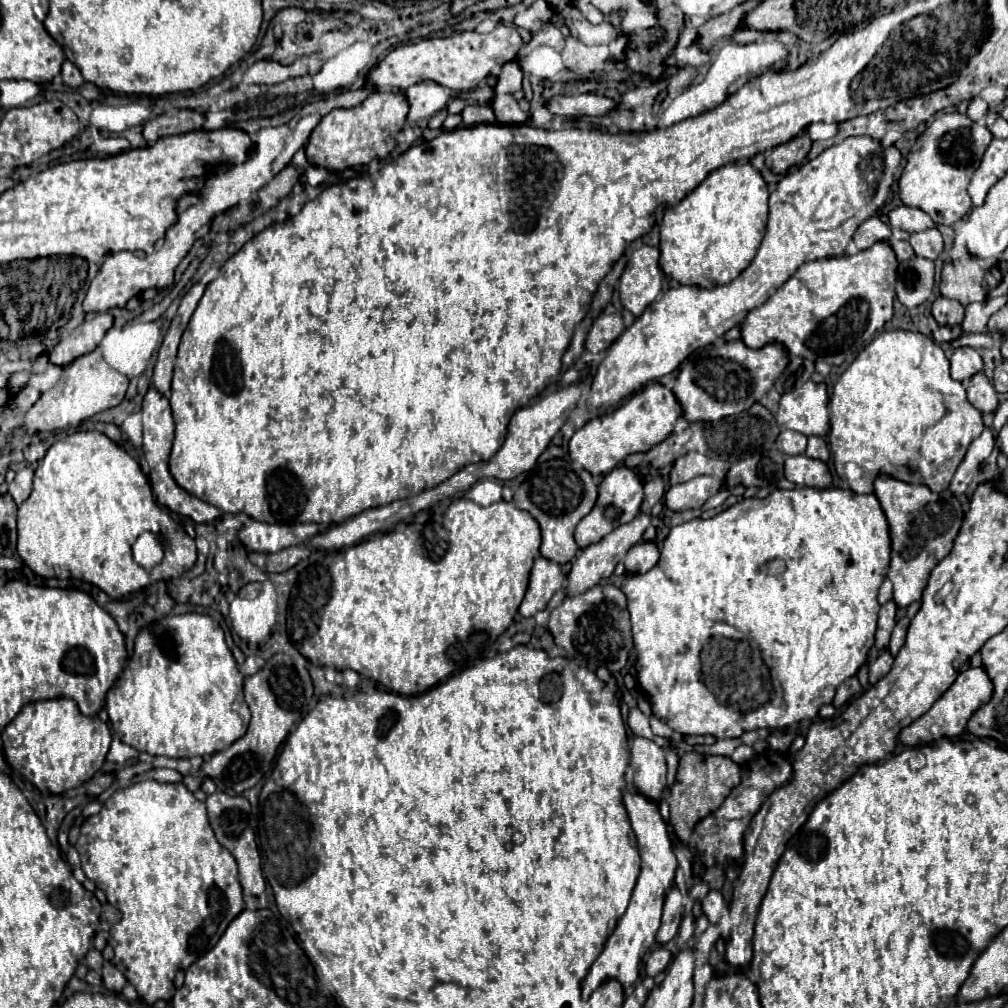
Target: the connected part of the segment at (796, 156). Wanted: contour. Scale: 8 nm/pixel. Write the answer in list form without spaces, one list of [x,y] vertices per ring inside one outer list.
[[[802,132],[796,138],[792,138],[792,142],[786,142],[786,144],[780,144],[780,146],[772,148],[770,150],[772,170],[782,174],[782,172],[786,172],[792,166],[802,164],[802,160],[806,158],[810,146],[812,146],[812,140],[808,138],[806,132]]]

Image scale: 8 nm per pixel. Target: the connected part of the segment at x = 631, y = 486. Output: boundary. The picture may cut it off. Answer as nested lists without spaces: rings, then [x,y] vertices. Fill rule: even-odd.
[[[624,464],[616,466],[612,472],[608,472],[602,482],[600,482],[600,492],[598,492],[598,500],[596,500],[596,506],[584,516],[578,520],[576,524],[576,542],[580,548],[592,544],[592,542],[598,542],[602,536],[606,536],[608,532],[612,532],[616,526],[620,526],[622,522],[630,522],[632,518],[636,518],[636,514],[640,512],[640,506],[642,506],[642,500],[644,500],[644,492],[642,492],[642,482],[636,478],[636,474],[626,468]]]

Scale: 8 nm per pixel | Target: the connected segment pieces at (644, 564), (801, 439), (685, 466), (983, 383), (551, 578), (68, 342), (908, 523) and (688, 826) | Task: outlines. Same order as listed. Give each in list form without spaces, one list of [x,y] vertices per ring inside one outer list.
[[[638,542],[624,558],[626,574],[644,574],[658,562],[658,552],[652,542]]]
[[[782,430],[776,438],[776,448],[784,454],[802,454],[806,448],[806,436],[794,430]]]
[[[688,452],[684,456],[680,456],[670,472],[670,484],[678,484],[678,482],[686,482],[694,476],[714,476],[724,480],[728,472],[728,462],[718,460],[718,458],[710,458],[706,454],[698,454],[698,452]]]
[[[976,372],[968,380],[968,400],[972,406],[976,406],[980,412],[994,412],[998,406],[998,394],[992,386],[992,380],[986,378],[986,374]]]
[[[538,556],[530,574],[530,588],[526,592],[526,598],[520,606],[522,616],[534,616],[538,610],[544,610],[550,602],[550,598],[562,588],[564,572],[560,564]]]
[[[100,312],[98,316],[88,318],[84,324],[76,326],[66,338],[62,338],[52,348],[52,352],[48,354],[50,362],[64,366],[76,360],[78,356],[92,352],[100,344],[100,340],[104,338],[104,334],[110,330],[112,324],[114,324],[114,316],[110,312]]]
[[[884,474],[874,480],[874,494],[882,504],[890,526],[892,562],[888,578],[894,582],[894,602],[900,608],[906,608],[910,602],[920,600],[930,570],[952,550],[954,538],[964,518],[964,508],[958,498],[954,502],[954,494],[950,490],[936,494],[924,484],[914,486]]]
[[[688,752],[678,762],[676,784],[670,790],[670,826],[676,840],[688,844],[696,824],[720,808],[720,800],[734,786],[740,784],[738,766],[728,756],[708,756],[706,760],[694,760],[694,752]]]

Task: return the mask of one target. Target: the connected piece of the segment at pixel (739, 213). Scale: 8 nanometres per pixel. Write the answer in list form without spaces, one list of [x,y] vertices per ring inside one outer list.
[[[750,162],[724,164],[664,214],[662,270],[680,284],[720,286],[732,282],[756,256],[768,220],[768,186]]]

